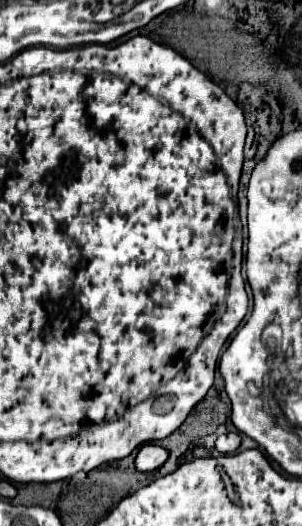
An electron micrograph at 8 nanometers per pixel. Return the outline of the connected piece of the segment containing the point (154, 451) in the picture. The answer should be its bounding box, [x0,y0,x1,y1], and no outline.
[136,445,170,471]

